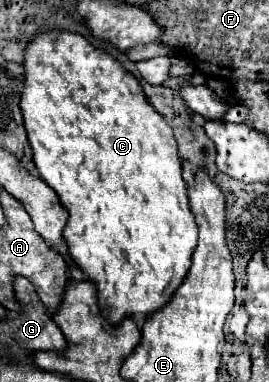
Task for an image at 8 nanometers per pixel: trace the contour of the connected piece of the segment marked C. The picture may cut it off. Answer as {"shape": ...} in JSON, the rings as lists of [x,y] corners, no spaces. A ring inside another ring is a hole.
{"shape":[[[51,30],[47,34],[37,36],[27,46],[27,52],[25,52],[25,88],[23,88],[23,96],[21,96],[21,112],[23,112],[29,144],[33,148],[33,162],[39,170],[39,176],[57,192],[61,204],[65,206],[65,210],[69,214],[69,222],[65,224],[65,244],[69,248],[73,262],[97,286],[97,298],[99,298],[97,304],[99,304],[103,318],[107,322],[111,322],[111,326],[113,326],[113,324],[121,322],[123,318],[133,318],[137,314],[151,316],[157,310],[161,310],[171,300],[175,290],[181,286],[181,282],[191,266],[191,254],[197,246],[197,224],[195,224],[195,218],[189,210],[187,186],[185,186],[183,176],[181,176],[181,158],[177,152],[177,142],[173,138],[173,130],[169,130],[169,124],[147,102],[137,78],[133,78],[129,72],[125,72],[123,66],[115,58],[111,58],[109,54],[105,54],[99,48],[93,48],[81,34]]]}

